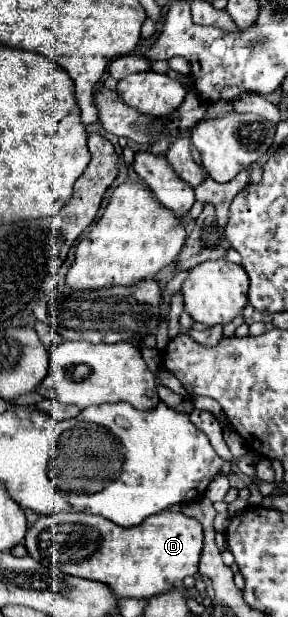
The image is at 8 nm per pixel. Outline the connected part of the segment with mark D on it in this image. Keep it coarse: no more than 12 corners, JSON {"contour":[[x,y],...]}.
{"contour":[[48,514],[36,562],[152,598],[198,574],[200,522]]}

